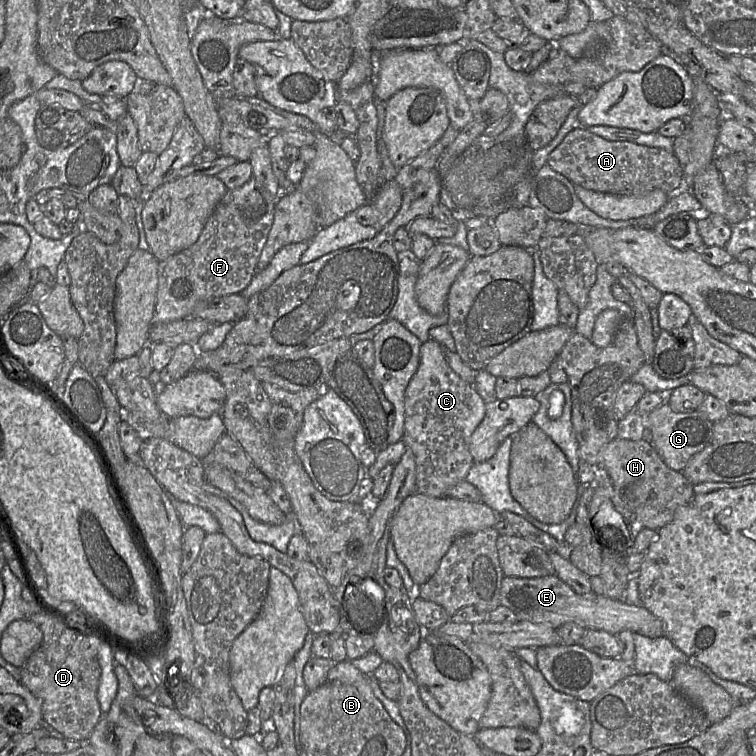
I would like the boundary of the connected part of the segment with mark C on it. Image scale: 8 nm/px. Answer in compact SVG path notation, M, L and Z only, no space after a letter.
M433 339L421 344L420 362L404 393L404 431L402 442L410 449L416 462L416 493L445 497L448 489L465 480L474 464L469 450L470 439L485 416L486 402L473 385L463 381L447 364L442 346Z

